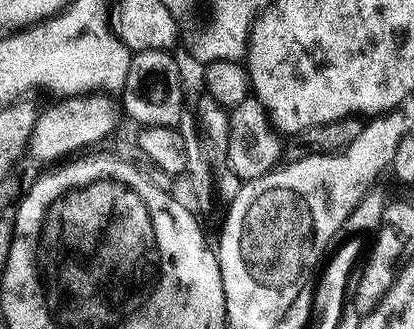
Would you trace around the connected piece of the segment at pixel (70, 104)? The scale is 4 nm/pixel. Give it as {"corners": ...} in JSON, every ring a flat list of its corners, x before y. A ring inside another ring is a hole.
{"corners":[[83,94,81,96,67,96,59,99,59,104,50,104,39,111,36,126,28,141,28,156,39,160,42,164,50,164,53,160,60,160,64,156,82,148,99,144,111,135,114,122,118,116,114,113,114,104,106,94]]}

